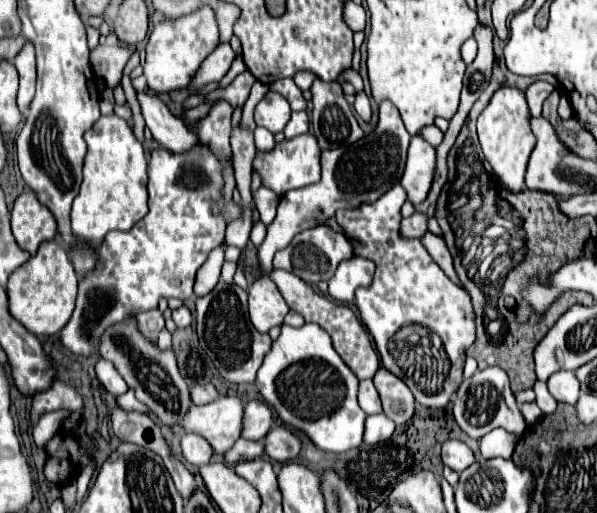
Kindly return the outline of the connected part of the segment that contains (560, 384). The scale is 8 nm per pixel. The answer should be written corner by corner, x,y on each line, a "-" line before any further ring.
557,371
553,377
549,377
547,387
557,401
571,403
571,405
577,403
581,393
581,383
573,371

